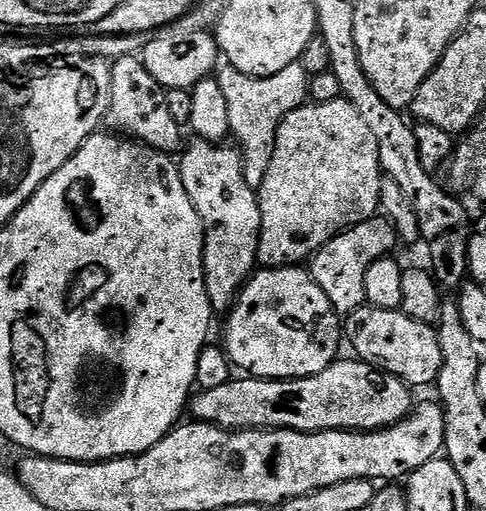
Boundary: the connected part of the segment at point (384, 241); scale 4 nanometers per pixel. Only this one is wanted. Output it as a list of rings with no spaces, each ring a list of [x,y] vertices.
[[[370,220],[343,231],[313,255],[311,259],[313,279],[317,281],[319,288],[323,288],[327,300],[331,300],[338,314],[348,316],[366,305],[363,280],[367,277],[367,270],[381,258],[394,253],[393,242],[395,243],[395,235],[393,227],[388,222]]]

